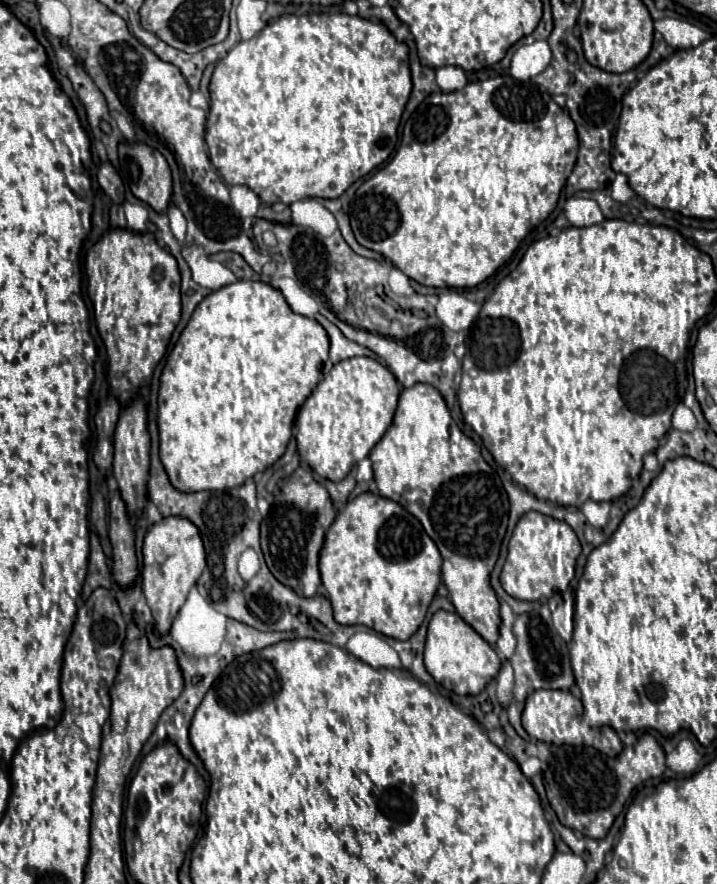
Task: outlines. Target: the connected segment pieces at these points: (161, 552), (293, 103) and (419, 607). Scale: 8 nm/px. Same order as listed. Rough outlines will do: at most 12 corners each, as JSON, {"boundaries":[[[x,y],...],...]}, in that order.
{"boundaries":[[[163,517],[143,539],[143,595],[157,633],[205,567],[199,529]],[[281,15],[219,59],[209,157],[265,205],[393,153],[409,49]],[[369,491],[329,527],[337,623],[401,641],[441,583],[419,519]]]}

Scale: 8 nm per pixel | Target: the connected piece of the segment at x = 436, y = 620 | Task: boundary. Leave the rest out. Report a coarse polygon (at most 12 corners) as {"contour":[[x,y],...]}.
{"contour":[[457,613],[427,629],[425,667],[477,695],[499,673],[495,649]]}

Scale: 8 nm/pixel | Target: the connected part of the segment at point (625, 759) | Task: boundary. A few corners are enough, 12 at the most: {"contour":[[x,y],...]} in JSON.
{"contour":[[645,733],[617,757],[551,749],[545,789],[559,821],[603,839],[637,783],[661,777]]}

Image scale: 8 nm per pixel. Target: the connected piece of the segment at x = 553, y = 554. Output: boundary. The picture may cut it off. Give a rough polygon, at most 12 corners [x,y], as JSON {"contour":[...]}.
{"contour":[[527,511],[499,577],[515,599],[570,586],[579,539],[565,521]]}

